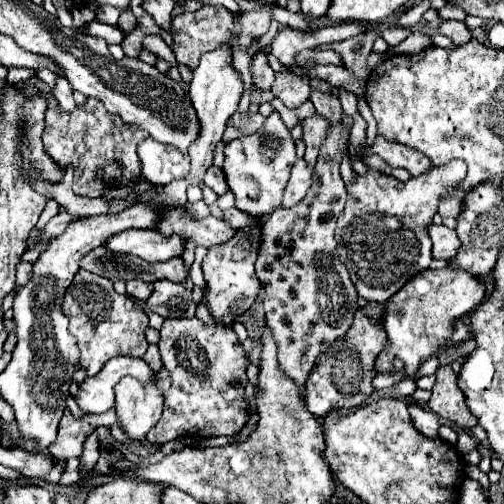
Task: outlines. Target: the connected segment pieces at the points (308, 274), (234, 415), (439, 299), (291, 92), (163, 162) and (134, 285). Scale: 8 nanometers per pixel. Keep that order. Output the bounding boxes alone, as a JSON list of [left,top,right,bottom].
[[255,121,357,395],[147,317,247,445],[377,267,487,379],[271,71,309,109],[139,137,189,185],[127,279,153,301]]

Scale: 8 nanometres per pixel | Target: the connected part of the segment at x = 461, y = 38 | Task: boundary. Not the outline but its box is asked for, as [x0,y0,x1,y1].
[439,19,471,45]

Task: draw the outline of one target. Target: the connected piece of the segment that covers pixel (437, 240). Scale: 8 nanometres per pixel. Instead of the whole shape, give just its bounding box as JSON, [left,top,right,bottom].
[429,225,461,259]

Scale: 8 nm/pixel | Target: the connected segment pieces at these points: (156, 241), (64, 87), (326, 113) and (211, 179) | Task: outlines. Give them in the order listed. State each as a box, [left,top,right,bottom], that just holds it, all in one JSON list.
[[105,229,185,263],[53,77,77,111],[311,89,343,123],[205,165,229,195]]

